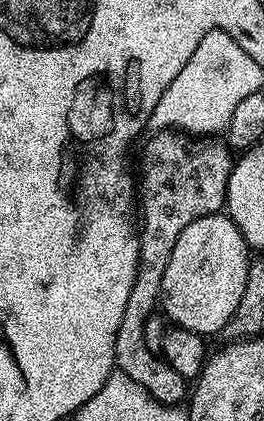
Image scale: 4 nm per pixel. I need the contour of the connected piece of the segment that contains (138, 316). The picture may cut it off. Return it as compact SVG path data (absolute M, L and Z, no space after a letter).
M172 129L150 134L145 143L145 152L141 155L141 171L139 167L139 261L135 273L135 285L131 285L131 297L127 297L127 305L123 305L123 321L119 321L119 333L115 333L115 367L123 372L131 381L143 385L155 401L166 405L177 405L186 398L187 381L171 365L167 365L160 354L147 349L144 341L144 326L147 317L156 312L161 297L163 273L167 273L167 261L171 261L171 249L175 249L175 241L179 241L179 233L191 225L199 217L216 215L226 206L225 190L231 177L235 155L224 142L217 137L194 137Z

